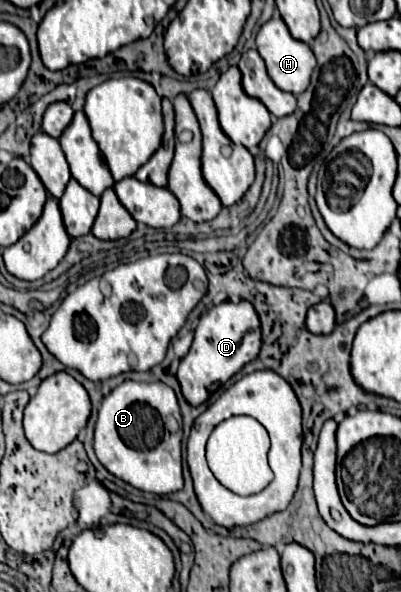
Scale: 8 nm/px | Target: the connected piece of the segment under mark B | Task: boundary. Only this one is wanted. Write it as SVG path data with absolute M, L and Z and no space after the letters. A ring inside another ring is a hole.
M126 380L102 400L94 432L94 450L102 466L130 486L152 494L182 490L180 442L182 416L170 386L162 382Z

